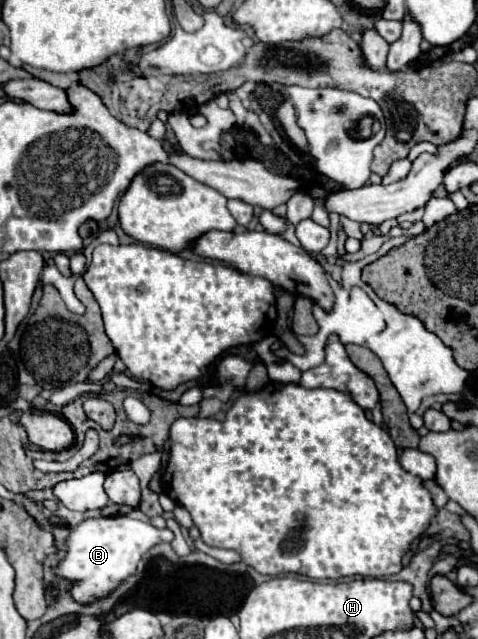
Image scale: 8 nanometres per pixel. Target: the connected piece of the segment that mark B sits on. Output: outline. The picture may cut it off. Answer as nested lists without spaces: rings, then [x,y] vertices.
[[[99,516],[87,518],[71,528],[65,546],[67,552],[63,560],[53,566],[57,578],[71,582],[69,594],[79,604],[91,604],[113,594],[129,576],[135,574],[141,556],[157,544],[173,542],[173,532],[169,528],[155,528],[149,522],[141,522],[129,516]]]

